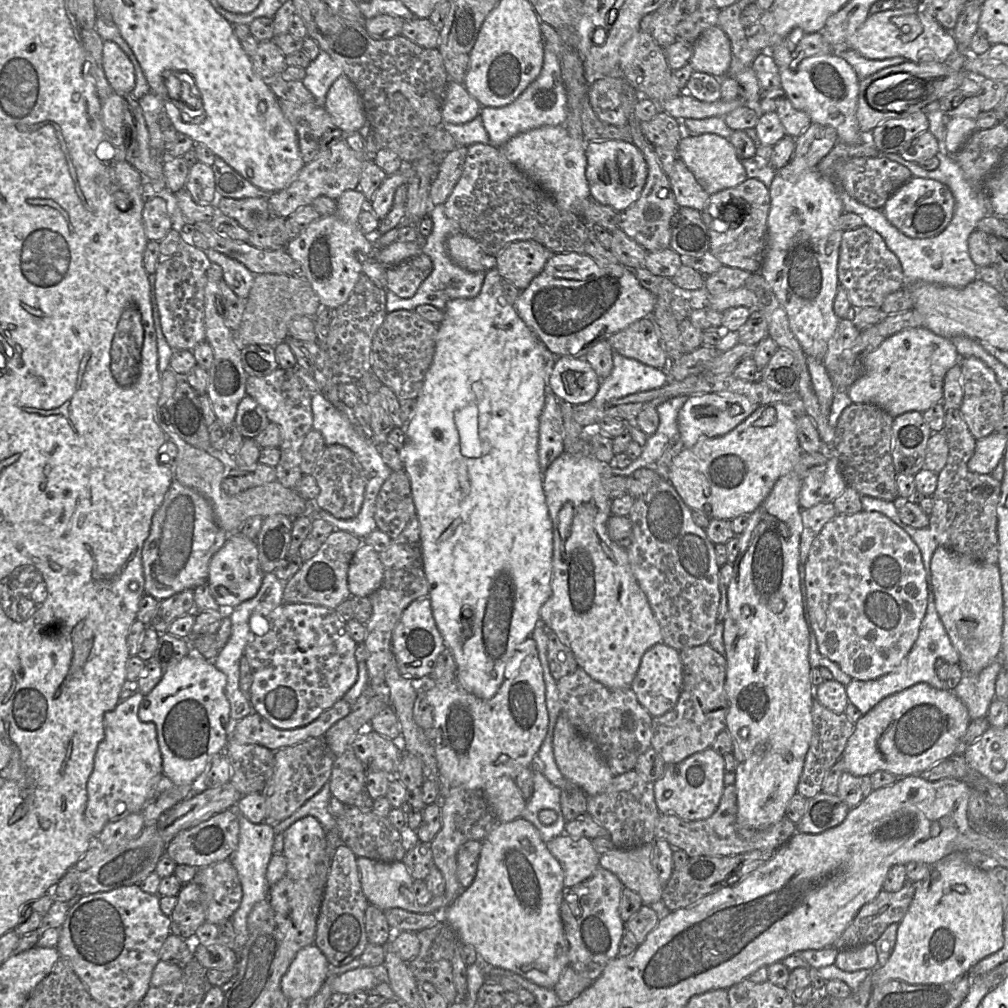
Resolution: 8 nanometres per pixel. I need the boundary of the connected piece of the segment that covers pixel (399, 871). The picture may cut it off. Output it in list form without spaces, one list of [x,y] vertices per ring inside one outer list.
[[[362,856],[357,857],[356,861],[364,895],[369,904],[376,905],[381,910],[402,908],[411,912],[434,913],[440,916],[441,912],[448,906],[445,894],[433,897],[427,905],[418,904],[413,894],[414,879],[403,861],[385,863]]]

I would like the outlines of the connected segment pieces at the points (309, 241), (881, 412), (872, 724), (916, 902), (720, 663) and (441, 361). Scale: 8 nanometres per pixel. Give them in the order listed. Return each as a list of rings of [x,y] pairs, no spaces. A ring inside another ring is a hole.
[[[345,191],[336,200],[335,214],[310,223],[286,247],[287,253],[301,265],[322,307],[337,309],[344,304],[362,274],[363,262],[374,256],[374,243],[365,236],[358,221],[365,201],[363,192]]]
[[[852,403],[841,413],[835,430],[833,454],[840,461],[847,486],[860,495],[886,501],[899,498],[892,458],[893,419],[883,408],[872,403]]]
[[[918,683],[887,696],[862,715],[855,722],[853,733],[840,758],[845,772],[855,776],[871,776],[879,770],[888,771],[898,778],[920,775],[935,763],[956,753],[970,722],[967,707],[951,690],[940,690],[926,683]]]
[[[953,852],[931,866],[929,875],[920,883],[908,911],[899,923],[894,949],[882,967],[870,974],[874,987],[889,980],[909,984],[944,984],[957,980],[985,957],[1003,947],[1004,914],[1002,901],[986,871],[967,863],[966,852]]]
[[[708,643],[679,651],[682,663],[682,688],[676,705],[666,714],[652,718],[652,748],[667,765],[677,764],[711,747],[716,736],[726,728],[728,712],[727,661]]]
[[[495,267],[486,272],[480,293],[474,298],[458,298],[447,302],[444,319],[438,324],[433,362],[428,369],[417,405],[405,433],[406,440],[399,456],[409,480],[420,527],[420,548],[425,577],[429,584],[429,599],[432,615],[444,644],[450,649],[456,662],[456,680],[468,693],[481,699],[492,698],[503,681],[508,663],[516,646],[530,637],[534,628],[541,623],[540,609],[552,593],[552,522],[543,490],[543,477],[538,458],[540,415],[545,404],[550,365],[542,353],[542,343],[532,329],[519,316],[514,304],[507,301],[502,288],[502,276]],[[474,382],[482,382],[484,393],[478,398],[472,390]],[[481,443],[489,445],[489,452],[483,454]]]

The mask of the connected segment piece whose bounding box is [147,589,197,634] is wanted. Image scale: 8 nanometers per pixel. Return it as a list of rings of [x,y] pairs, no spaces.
[[[186,589],[160,601],[150,626],[159,634],[167,632],[178,617],[194,612],[194,589]]]

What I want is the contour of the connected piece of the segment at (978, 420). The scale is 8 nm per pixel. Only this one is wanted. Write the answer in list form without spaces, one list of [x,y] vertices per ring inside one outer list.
[[[977,357],[960,358],[959,362],[962,371],[962,385],[964,398],[959,408],[963,419],[973,437],[981,439],[992,434],[1000,423],[1003,415],[1004,392],[999,385],[994,371]]]

